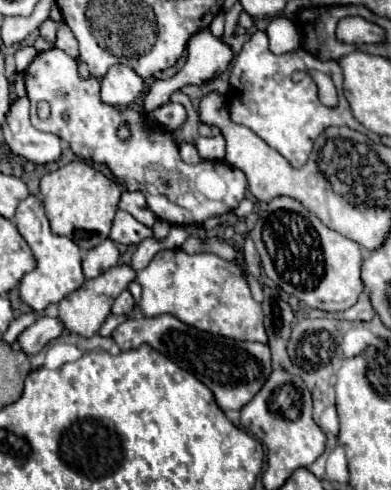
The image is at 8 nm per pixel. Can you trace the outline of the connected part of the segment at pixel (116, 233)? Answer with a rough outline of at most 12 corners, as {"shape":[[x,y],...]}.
{"shape":[[117,211],[109,237],[137,245],[153,237],[149,227]]}

